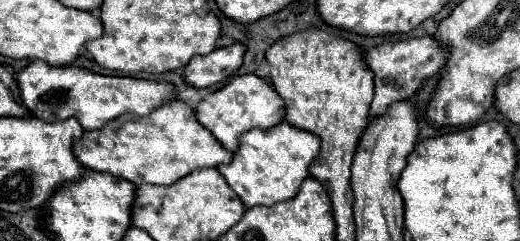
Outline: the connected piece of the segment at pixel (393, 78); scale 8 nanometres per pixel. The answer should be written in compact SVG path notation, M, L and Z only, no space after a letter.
M423 36L399 42L383 42L381 46L365 50L363 58L375 74L375 98L371 102L371 116L379 116L385 114L387 106L391 106L393 102L413 98L423 82L433 78L443 68L447 60L447 50L439 46L433 36Z

